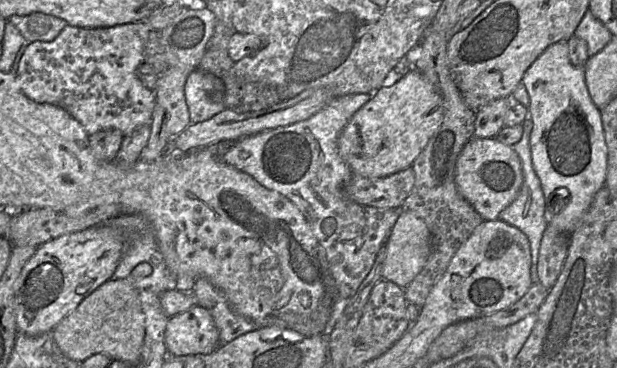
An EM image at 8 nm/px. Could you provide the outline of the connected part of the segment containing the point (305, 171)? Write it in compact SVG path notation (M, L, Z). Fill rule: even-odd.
M351 94L332 98L330 102L310 118L276 129L243 137L235 141L221 156L228 165L250 175L263 187L276 191L294 203L309 222L313 233L325 249L331 276L336 286L336 300L324 329L328 337L341 317L349 300L370 273L377 254L387 242L401 208L382 209L352 201L345 193L345 186L353 173L338 150L338 137L348 121L372 97L372 94Z

